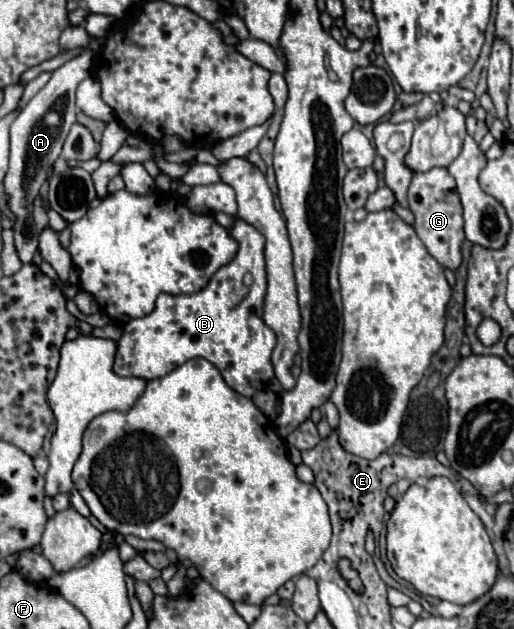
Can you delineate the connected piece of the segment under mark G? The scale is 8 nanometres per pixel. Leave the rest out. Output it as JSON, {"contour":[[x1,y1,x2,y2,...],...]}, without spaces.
{"contour":[[430,169,424,173,414,173,408,187,408,205,414,213,414,229,428,253,444,267,456,269,462,261,460,245,464,241,464,219,462,219,462,201,456,191,456,181,448,169]]}

